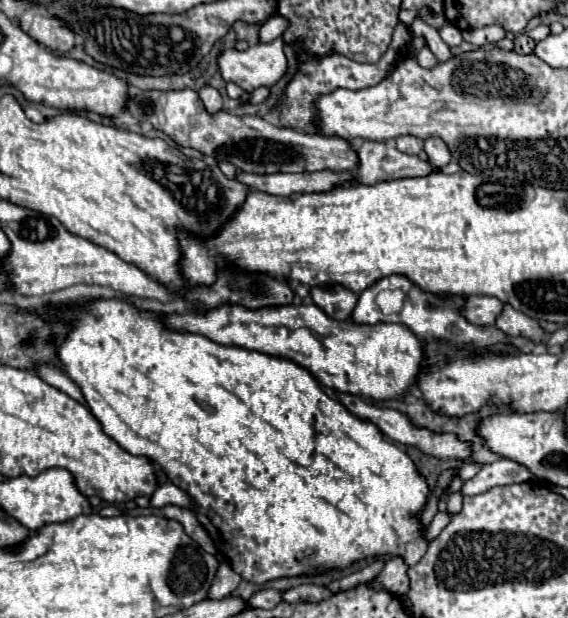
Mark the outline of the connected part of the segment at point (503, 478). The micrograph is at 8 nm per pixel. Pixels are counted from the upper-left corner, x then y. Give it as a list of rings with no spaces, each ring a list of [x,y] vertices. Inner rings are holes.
[[[498,459],[494,463],[484,465],[476,473],[476,477],[466,481],[462,485],[460,493],[462,495],[478,495],[478,493],[486,493],[488,489],[492,489],[496,485],[528,483],[532,479],[534,479],[534,475],[528,473],[528,469],[524,469],[522,465],[516,465],[514,461],[508,461],[508,459]]]

